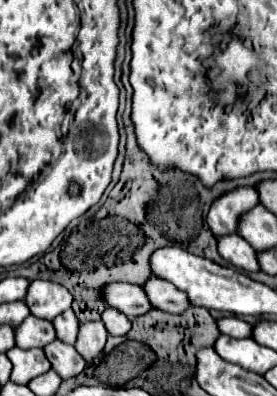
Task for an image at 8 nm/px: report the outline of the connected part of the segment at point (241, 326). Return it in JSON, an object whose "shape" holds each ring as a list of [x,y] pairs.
{"shape":[[[225,316],[217,320],[217,328],[221,334],[233,336],[233,338],[247,338],[251,336],[251,324],[247,324],[245,320],[233,318],[233,316]]]}

